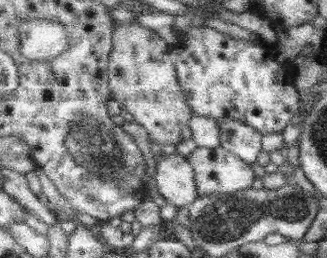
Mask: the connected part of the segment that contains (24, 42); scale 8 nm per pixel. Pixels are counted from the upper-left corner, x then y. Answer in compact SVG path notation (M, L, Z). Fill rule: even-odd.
M29 20L20 27L22 54L33 62L51 62L71 45L69 30L49 20Z

